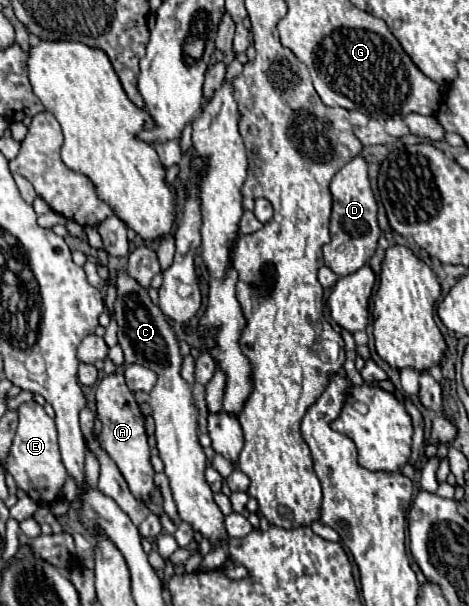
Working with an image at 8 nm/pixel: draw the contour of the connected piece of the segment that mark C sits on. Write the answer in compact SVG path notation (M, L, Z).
M126 271L116 275L118 297L114 301L114 317L118 323L118 343L124 351L124 359L130 365L144 365L158 375L156 385L150 391L152 417L156 421L156 441L160 459L164 461L164 473L170 479L172 495L182 521L190 521L194 531L202 533L214 545L220 539L226 539L224 515L212 499L210 485L204 479L206 455L198 441L198 409L194 405L192 389L182 379L182 355L174 329L168 325L166 315L160 307L148 297L148 291Z

